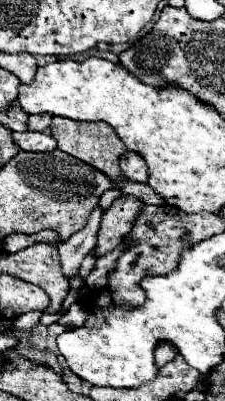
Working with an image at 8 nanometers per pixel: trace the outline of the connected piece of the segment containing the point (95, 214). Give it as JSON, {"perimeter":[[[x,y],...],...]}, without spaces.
{"perimeter":[[[95,208],[89,216],[87,226],[83,230],[75,232],[75,236],[71,236],[67,242],[57,246],[65,278],[75,276],[79,272],[79,266],[81,266],[83,258],[95,248],[95,236],[97,236],[97,230],[99,230],[101,214],[103,214],[101,208]]]}

